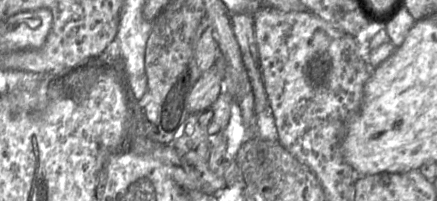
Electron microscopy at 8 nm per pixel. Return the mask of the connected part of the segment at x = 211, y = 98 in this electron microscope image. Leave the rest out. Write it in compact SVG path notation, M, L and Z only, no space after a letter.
M222 60L203 72L187 97L186 105L189 114L201 112L212 105L221 92L223 76L224 61Z

